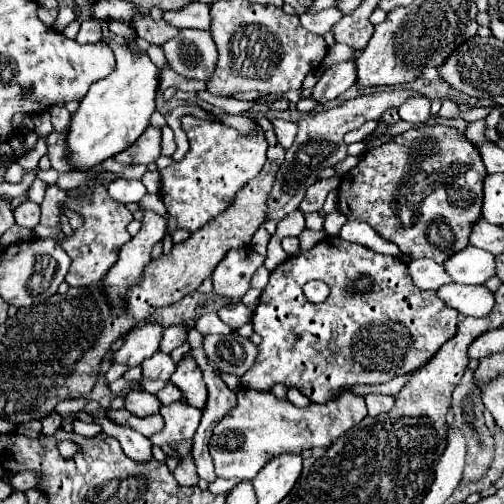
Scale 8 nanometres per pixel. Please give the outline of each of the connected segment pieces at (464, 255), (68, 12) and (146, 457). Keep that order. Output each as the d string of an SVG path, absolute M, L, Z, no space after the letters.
M467 246L443 262L445 272L459 284L483 284L495 276L495 256Z
M65 6L65 8L61 8L61 10L59 10L59 16L57 16L57 22L53 24L53 28L61 32L61 30L63 30L69 22L73 22L73 20L75 20L75 12L73 12L71 8L67 8L67 6Z
M99 418L99 422L101 422L105 434L115 434L115 438L117 438L117 440L121 442L121 446L123 446L123 452L125 452L129 458L133 458L135 462L141 462L141 464L153 460L153 454L151 454L153 444L149 442L149 438L145 438L145 436L139 434L139 432L135 432L133 428L113 424L113 422L105 420L105 418Z

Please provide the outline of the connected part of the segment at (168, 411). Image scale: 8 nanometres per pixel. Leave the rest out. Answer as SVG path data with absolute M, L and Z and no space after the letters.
M175 402L169 406L161 406L159 412L165 418L165 428L151 436L151 442L155 446L163 448L167 444L177 444L181 440L193 440L201 420L201 410L183 402Z

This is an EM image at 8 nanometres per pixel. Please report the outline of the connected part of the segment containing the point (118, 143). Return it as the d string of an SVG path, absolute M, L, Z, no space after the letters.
M107 42L117 58L115 70L93 82L79 108L71 116L67 126L67 158L73 170L89 170L103 160L129 148L149 126L149 118L155 112L155 94L159 84L159 68L147 54L131 52L127 46Z

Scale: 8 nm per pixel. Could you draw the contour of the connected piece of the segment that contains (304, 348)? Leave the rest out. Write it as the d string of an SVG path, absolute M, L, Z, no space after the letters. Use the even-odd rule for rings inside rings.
M329 236L311 250L287 258L271 272L269 284L263 288L259 306L251 320L253 330L261 336L261 344L257 346L259 354L251 370L247 370L239 380L245 388L257 392L269 392L273 384L281 382L287 388L301 390L311 402L325 404L355 384L383 384L423 366L449 338L453 338L457 322L457 310L445 306L435 292L417 290L413 282L409 282L405 262L375 254L361 244L347 242L339 236ZM365 276L371 280L371 290L351 292L355 290L355 282ZM309 280L323 280L329 286L331 292L325 302L313 304L303 296L303 286Z

